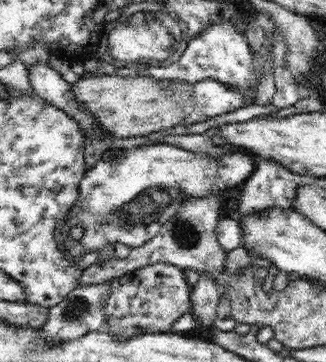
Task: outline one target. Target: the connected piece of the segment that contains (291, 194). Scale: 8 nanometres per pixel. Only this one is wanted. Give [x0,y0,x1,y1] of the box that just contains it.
[238,155,306,214]

